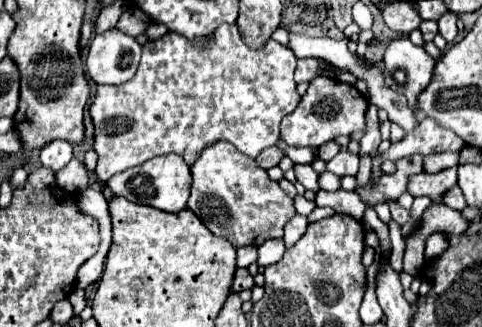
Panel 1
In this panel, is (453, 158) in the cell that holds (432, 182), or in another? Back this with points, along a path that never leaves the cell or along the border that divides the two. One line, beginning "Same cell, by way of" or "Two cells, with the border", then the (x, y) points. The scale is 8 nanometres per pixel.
Two cells, with the border (424, 170), (427, 173), (438, 173), (439, 171), (443, 171), (443, 169), (458, 167)

